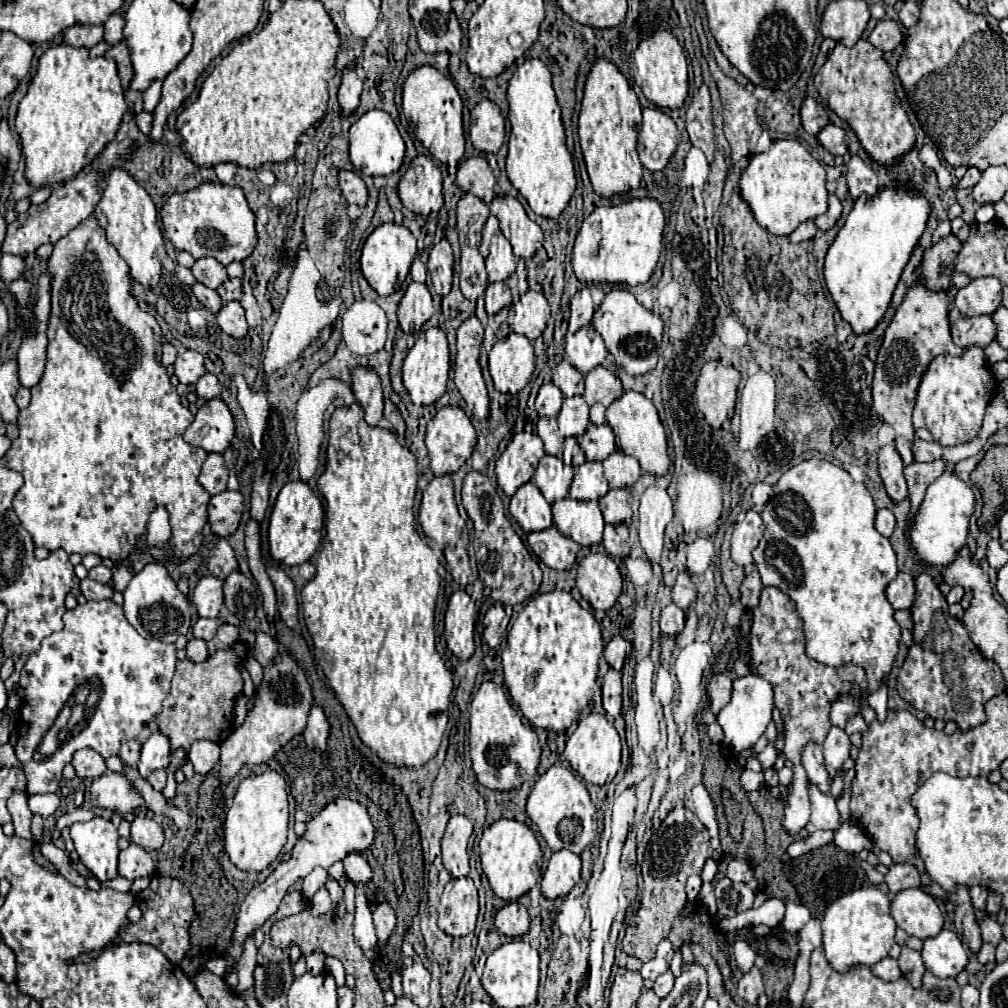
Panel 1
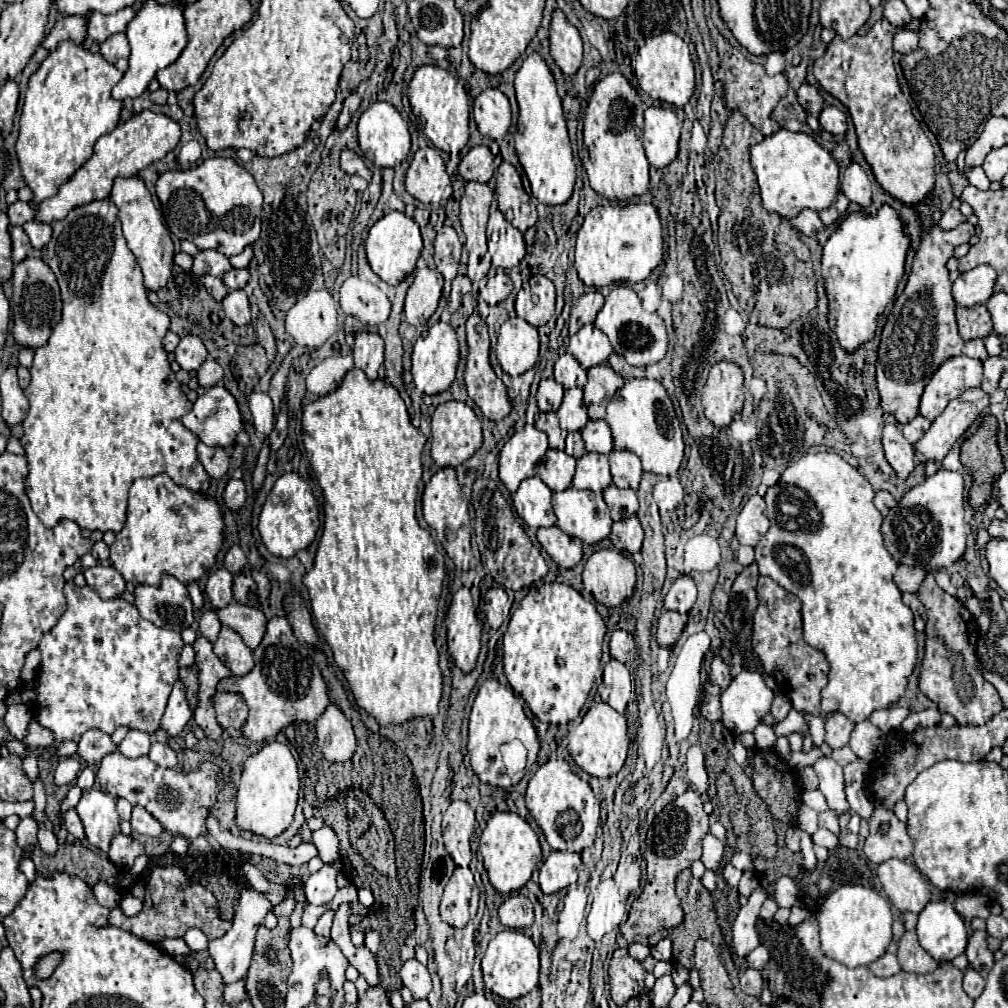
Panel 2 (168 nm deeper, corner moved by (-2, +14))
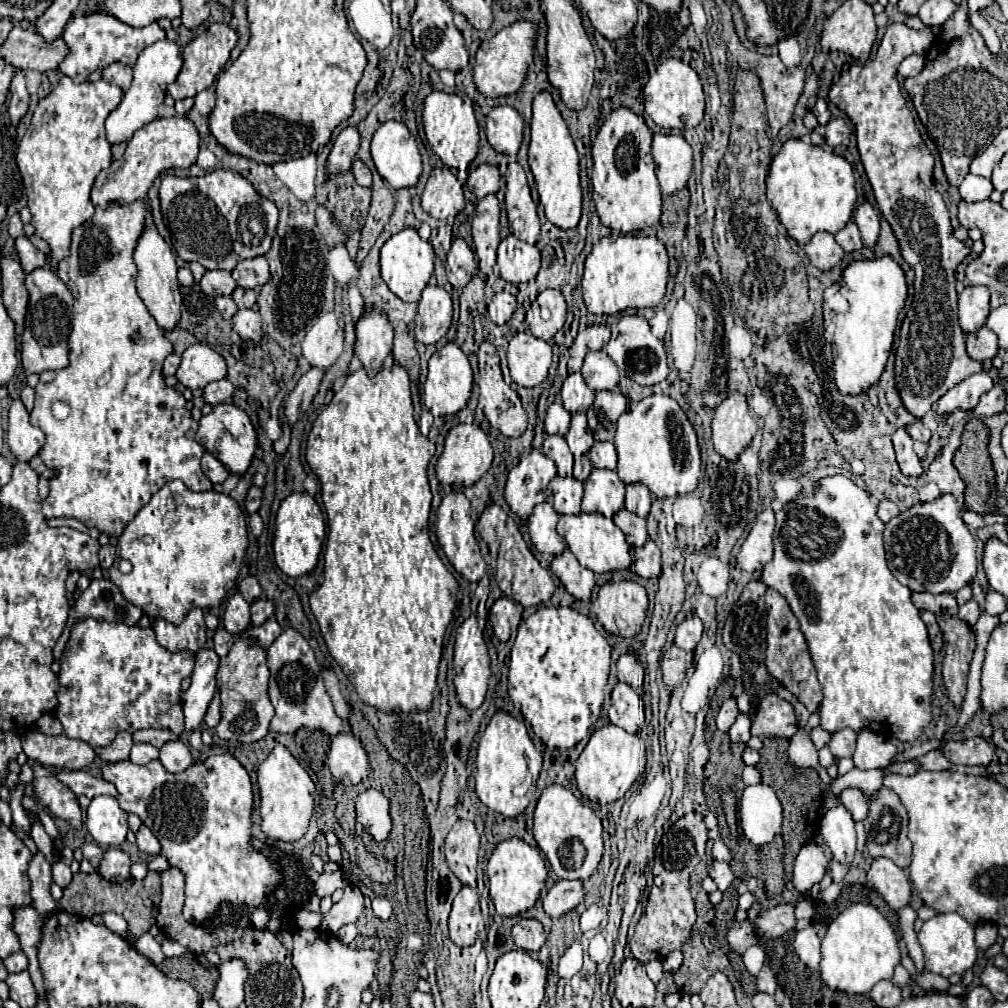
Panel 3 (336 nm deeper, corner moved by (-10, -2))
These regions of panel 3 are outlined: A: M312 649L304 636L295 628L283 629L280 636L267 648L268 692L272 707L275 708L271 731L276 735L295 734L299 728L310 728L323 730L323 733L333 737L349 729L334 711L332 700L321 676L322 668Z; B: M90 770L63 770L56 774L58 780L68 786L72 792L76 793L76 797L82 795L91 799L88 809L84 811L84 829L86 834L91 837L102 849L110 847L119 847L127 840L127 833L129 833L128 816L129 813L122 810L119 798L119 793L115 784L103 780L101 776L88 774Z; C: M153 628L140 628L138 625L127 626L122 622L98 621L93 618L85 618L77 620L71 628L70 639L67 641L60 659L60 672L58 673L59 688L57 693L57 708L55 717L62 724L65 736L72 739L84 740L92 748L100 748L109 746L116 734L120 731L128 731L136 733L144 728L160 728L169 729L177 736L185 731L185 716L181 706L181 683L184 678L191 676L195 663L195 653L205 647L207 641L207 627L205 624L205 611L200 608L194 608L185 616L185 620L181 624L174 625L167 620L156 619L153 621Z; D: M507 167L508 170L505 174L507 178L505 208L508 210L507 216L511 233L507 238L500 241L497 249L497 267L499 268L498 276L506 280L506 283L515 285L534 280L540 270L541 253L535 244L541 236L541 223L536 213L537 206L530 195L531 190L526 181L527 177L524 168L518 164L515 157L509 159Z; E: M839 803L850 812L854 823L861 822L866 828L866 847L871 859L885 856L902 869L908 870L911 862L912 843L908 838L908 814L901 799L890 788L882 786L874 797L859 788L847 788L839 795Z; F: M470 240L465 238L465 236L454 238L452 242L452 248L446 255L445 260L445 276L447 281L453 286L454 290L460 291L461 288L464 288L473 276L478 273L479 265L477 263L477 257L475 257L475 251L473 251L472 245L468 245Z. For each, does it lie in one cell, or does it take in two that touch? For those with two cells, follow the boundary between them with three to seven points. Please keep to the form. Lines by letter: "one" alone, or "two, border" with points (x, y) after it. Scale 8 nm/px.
A: one
B: two, border (90, 798), (100, 794), (112, 795), (116, 798)
C: two, border (153, 628), (156, 640), (169, 651), (192, 651), (194, 653)
D: two, border (511, 234), (523, 240), (534, 245)
E: two, border (864, 793), (863, 798), (867, 804), (867, 813), (863, 820)
F: one

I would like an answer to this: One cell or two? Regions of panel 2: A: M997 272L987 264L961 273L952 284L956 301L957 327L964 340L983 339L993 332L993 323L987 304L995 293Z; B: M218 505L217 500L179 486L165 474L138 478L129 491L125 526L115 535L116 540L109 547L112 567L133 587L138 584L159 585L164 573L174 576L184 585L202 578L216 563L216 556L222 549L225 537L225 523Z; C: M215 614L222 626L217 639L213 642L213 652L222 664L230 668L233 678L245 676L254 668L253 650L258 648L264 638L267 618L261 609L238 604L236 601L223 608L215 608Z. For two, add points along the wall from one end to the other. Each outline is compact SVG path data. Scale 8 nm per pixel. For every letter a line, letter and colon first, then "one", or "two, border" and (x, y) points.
A: two, border (984, 304), (978, 303), (969, 307), (957, 305)
B: one
C: two, border (222, 625), (231, 627), (252, 650)

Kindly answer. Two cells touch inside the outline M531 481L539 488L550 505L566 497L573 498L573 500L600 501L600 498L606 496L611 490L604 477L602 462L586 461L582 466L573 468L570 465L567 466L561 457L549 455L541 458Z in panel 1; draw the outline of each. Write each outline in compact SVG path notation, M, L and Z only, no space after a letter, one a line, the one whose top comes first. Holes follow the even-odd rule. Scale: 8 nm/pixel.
M545 455L538 463L531 481L552 505L557 500L569 497L573 477L574 468L567 466L561 457Z
M586 461L574 468L574 477L569 489L569 498L573 500L600 501L610 487L604 477L603 464L600 461Z

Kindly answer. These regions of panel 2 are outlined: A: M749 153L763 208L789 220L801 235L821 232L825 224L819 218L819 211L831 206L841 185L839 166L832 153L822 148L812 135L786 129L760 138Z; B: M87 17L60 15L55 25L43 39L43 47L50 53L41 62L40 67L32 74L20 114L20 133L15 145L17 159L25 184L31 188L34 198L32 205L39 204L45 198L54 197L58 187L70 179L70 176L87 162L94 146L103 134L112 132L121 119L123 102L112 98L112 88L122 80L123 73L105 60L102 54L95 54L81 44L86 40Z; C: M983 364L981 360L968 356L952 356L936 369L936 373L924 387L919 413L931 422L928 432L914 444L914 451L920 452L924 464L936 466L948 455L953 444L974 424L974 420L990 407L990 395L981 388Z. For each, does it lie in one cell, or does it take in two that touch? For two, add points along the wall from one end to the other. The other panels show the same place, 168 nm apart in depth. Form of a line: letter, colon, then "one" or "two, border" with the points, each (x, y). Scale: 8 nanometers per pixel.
A: two, border (818, 211), (805, 207), (789, 220)
B: two, border (80, 44), (72, 39), (63, 39), (54, 49), (49, 51)
C: two, border (980, 388), (969, 387), (966, 389), (954, 398), (931, 422)

